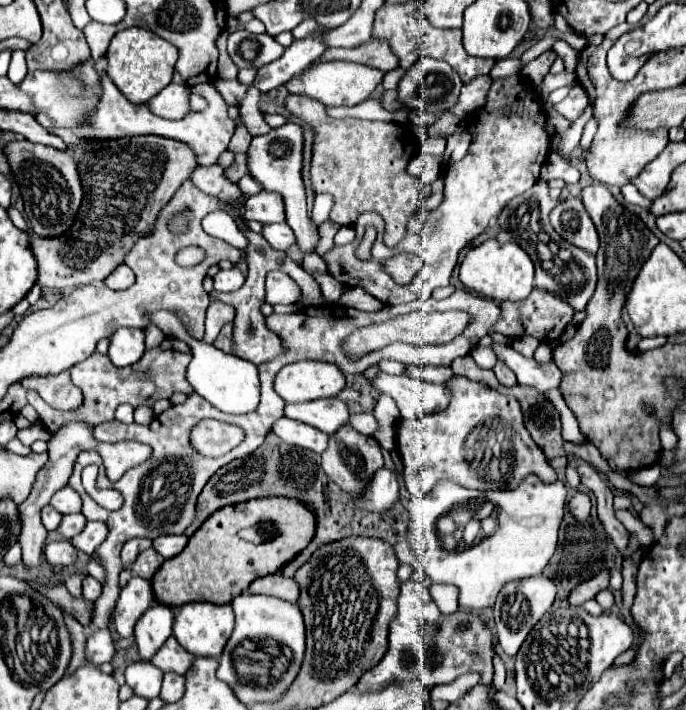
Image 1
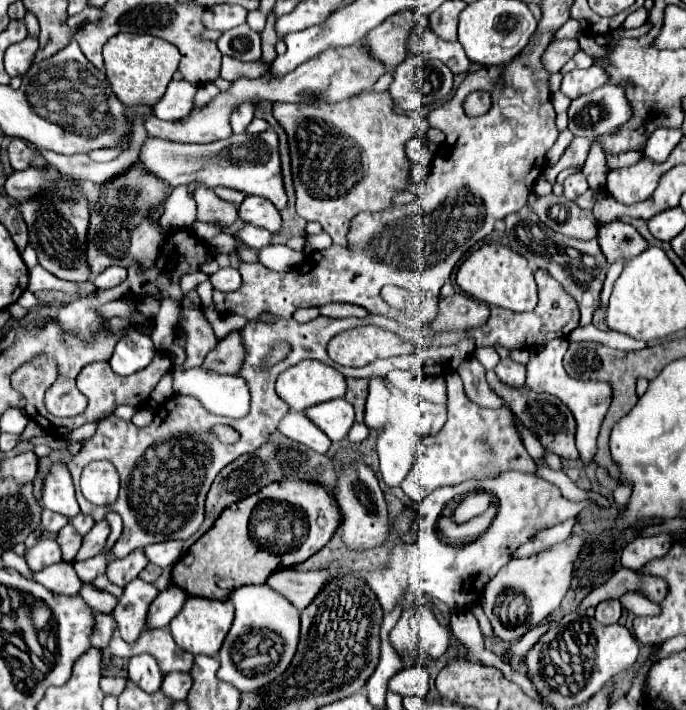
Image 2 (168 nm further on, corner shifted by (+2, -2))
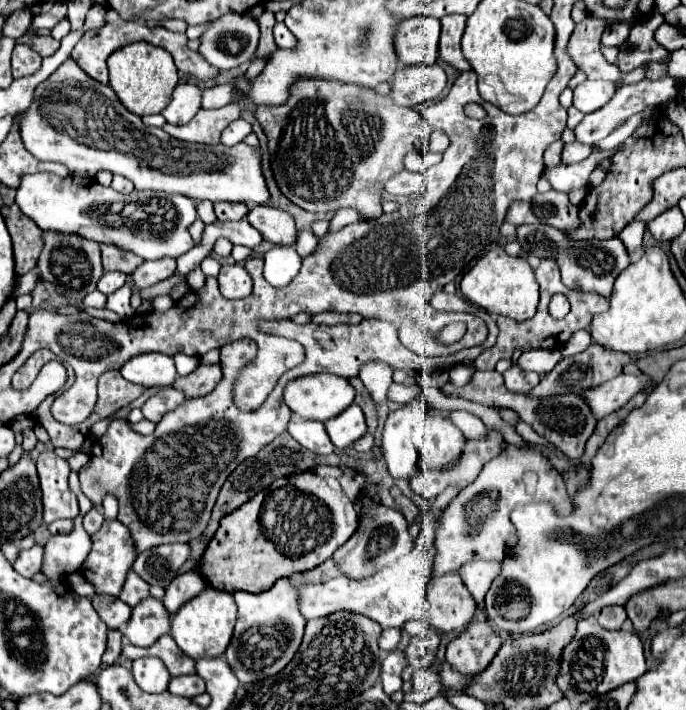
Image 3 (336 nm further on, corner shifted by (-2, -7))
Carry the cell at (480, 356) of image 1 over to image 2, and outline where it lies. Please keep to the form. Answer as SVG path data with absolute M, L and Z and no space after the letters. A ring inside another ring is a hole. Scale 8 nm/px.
M476 348L476 358L482 362L482 366L484 368L494 368L496 364L498 364L498 360L500 360L500 356L496 354L496 350L494 348Z

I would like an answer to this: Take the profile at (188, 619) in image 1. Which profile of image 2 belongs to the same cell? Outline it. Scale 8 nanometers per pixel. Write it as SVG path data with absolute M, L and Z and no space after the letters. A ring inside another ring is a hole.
M190 596L180 614L172 618L170 622L170 632L176 640L176 644L190 652L190 654L206 654L206 656L218 656L218 650L224 642L224 636L228 634L230 630L230 624L234 620L234 608L232 608L232 602L226 600L226 602L220 602L220 600L208 600L208 598L196 598L196 596Z

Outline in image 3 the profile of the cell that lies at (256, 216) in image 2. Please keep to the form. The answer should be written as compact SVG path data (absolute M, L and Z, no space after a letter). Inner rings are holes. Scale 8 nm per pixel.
M256 205L250 213L248 213L248 221L250 225L254 225L262 239L272 243L272 245L294 245L298 231L294 225L292 215L288 215L282 209L276 207L268 207L268 205Z

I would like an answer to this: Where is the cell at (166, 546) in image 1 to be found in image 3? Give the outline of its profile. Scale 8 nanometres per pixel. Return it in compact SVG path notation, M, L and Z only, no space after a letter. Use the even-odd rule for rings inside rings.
M168 543L138 553L132 569L150 585L168 587L178 575L178 569L190 557L188 543Z

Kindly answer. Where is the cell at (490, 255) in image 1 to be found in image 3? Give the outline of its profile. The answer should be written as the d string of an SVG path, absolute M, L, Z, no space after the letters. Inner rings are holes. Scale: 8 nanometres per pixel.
M500 245L480 257L478 263L462 277L460 291L468 301L484 311L504 315L514 321L532 319L538 307L538 283L534 279L534 269L522 257L510 257Z

